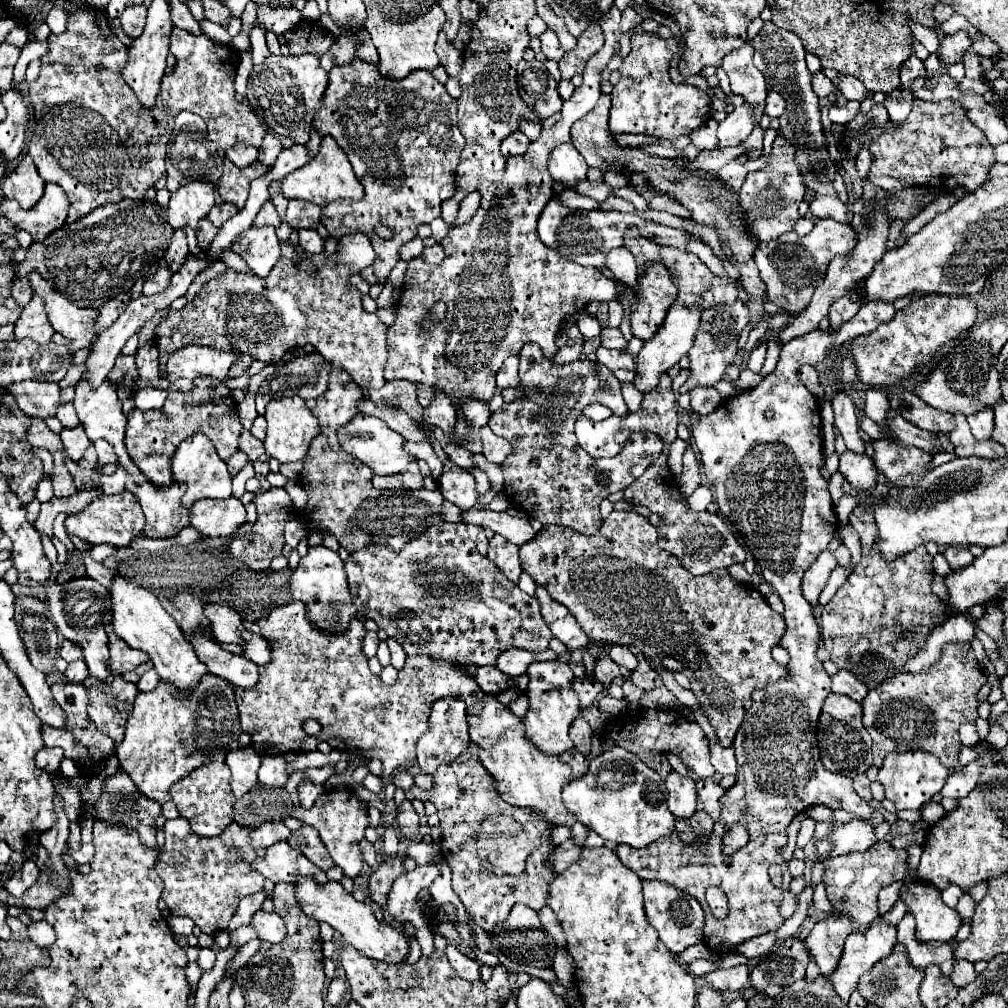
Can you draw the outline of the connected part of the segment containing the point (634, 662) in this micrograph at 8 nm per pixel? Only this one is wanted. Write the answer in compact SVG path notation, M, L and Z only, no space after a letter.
M612 645L612 647L610 647L610 657L612 657L618 665L626 667L628 671L634 671L634 669L638 667L638 657L636 657L630 649L626 649L626 647L622 647L622 645Z

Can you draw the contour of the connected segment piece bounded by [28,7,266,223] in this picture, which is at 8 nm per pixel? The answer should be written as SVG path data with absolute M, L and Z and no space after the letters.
M86 7L68 17L66 31L48 37L48 55L42 57L40 77L30 85L30 99L36 115L34 137L28 145L28 155L32 157L40 177L44 181L58 183L68 199L70 213L68 223L74 223L94 211L96 207L118 203L122 199L144 199L146 191L164 175L166 145L172 133L174 117L180 111L192 111L200 115L208 125L208 137L218 147L232 147L234 143L244 143L260 147L266 127L254 115L248 105L234 101L234 75L238 65L238 55L232 47L210 41L206 35L192 35L184 29L174 27L172 31L172 55L176 57L176 67L162 78L160 92L152 111L144 109L130 87L122 81L120 71L126 67L128 49L112 35L104 11L96 7Z

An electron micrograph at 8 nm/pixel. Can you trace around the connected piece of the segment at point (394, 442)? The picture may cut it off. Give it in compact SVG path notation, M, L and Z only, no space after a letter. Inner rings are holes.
M358 415L354 417L348 425L338 429L338 439L340 445L346 453L358 457L362 463L366 463L376 475L396 475L396 473L406 473L408 471L408 463L416 461L416 457L408 451L404 451L404 437L400 433L396 433L394 429L390 429L382 419L378 417L370 417L370 415ZM354 433L370 433L372 437L354 437Z

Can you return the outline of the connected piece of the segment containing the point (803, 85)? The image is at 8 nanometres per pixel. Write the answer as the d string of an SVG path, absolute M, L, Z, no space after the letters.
M764 23L764 27L760 29L760 33L752 41L752 45L756 49L754 65L766 77L768 87L782 93L782 97L786 99L786 111L780 115L780 135L784 135L796 147L796 159L798 159L802 177L806 179L804 183L808 189L816 191L816 199L810 203L810 211L820 219L832 217L836 221L848 223L848 209L838 199L836 189L832 187L830 175L834 175L836 169L826 151L824 131L822 131L822 123L820 123L820 105L818 105L816 93L812 91L812 83L810 83L812 73L808 71L806 61L804 61L806 51L804 51L802 39L796 33L778 29L772 23Z

